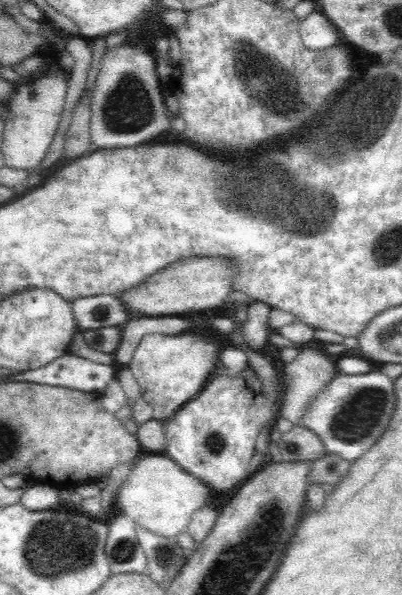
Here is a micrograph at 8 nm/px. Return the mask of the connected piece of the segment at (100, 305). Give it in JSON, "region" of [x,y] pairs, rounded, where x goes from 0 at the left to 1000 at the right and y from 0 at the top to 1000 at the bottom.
{"region":[[[281,496],[197,499],[179,509],[179,526],[197,555],[264,548],[306,548],[321,521]]]}

